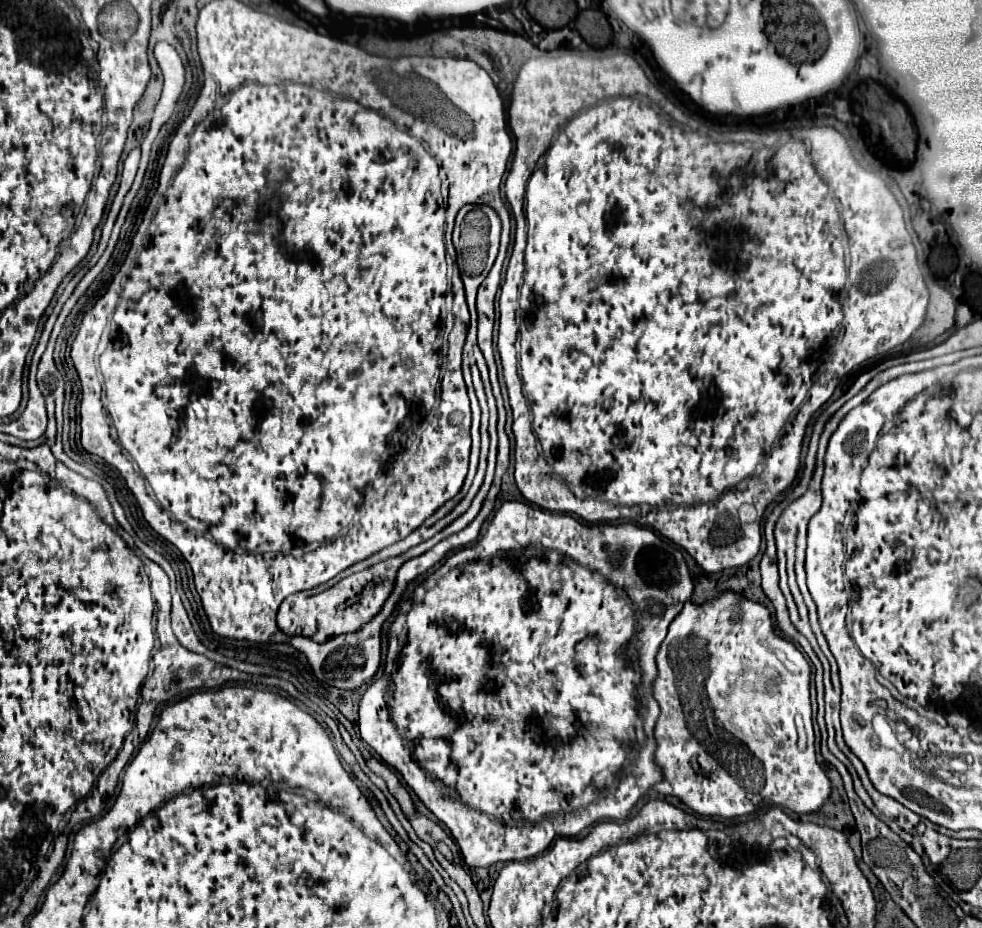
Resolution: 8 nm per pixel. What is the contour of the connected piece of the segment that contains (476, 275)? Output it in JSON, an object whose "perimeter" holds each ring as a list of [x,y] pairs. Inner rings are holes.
{"perimeter":[[[464,205],[458,211],[456,225],[454,225],[454,247],[456,247],[456,255],[458,255],[456,263],[460,267],[460,275],[462,275],[462,281],[466,287],[468,307],[470,307],[470,313],[474,319],[476,319],[476,313],[474,313],[476,291],[494,265],[494,259],[498,255],[498,243],[500,243],[500,217],[492,207],[488,207],[488,205]]]}

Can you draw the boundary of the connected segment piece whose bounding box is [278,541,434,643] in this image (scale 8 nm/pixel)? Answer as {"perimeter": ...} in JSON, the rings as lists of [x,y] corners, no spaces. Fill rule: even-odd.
{"perimeter":[[[424,541],[416,547],[412,547],[410,551],[406,551],[404,555],[386,559],[378,565],[372,565],[372,567],[360,571],[360,573],[354,573],[354,575],[342,579],[340,583],[336,583],[334,587],[330,587],[328,591],[324,591],[320,595],[308,597],[308,595],[296,593],[296,595],[286,597],[280,605],[280,609],[278,609],[278,627],[280,627],[280,631],[290,635],[290,637],[302,635],[302,637],[308,637],[316,643],[326,643],[332,637],[358,631],[360,627],[370,623],[380,613],[380,609],[384,607],[386,599],[390,597],[390,593],[394,589],[396,573],[402,567],[402,563],[406,559],[412,559],[416,555],[426,553],[432,547],[434,547],[432,541]]]}

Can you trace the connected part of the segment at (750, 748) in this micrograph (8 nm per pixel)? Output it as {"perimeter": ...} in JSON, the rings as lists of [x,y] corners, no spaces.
{"perimeter":[[[722,591],[722,593],[718,593],[712,601],[706,601],[706,603],[702,603],[702,605],[696,605],[696,603],[692,603],[692,601],[686,601],[686,603],[684,603],[684,609],[680,611],[680,615],[670,623],[668,635],[666,635],[666,639],[662,641],[660,649],[658,649],[658,655],[656,655],[658,675],[656,675],[656,679],[652,681],[652,695],[654,695],[654,699],[656,699],[658,705],[660,705],[660,717],[658,717],[656,727],[654,727],[654,737],[656,737],[654,763],[662,769],[664,779],[662,779],[662,783],[654,785],[654,789],[656,789],[658,793],[678,797],[686,807],[689,807],[692,811],[704,817],[716,816],[724,817],[724,819],[734,819],[734,817],[748,815],[748,813],[754,813],[754,811],[764,809],[764,807],[786,807],[786,809],[790,809],[790,811],[794,811],[794,813],[800,813],[800,815],[816,813],[816,811],[826,803],[826,799],[830,797],[832,785],[830,785],[830,779],[826,777],[824,769],[820,767],[820,765],[825,764],[825,760],[820,752],[821,733],[816,721],[818,705],[814,682],[814,666],[807,656],[806,658],[810,665],[806,663],[804,655],[802,655],[788,639],[782,639],[782,637],[776,635],[783,634],[777,629],[776,622],[772,623],[770,612],[772,616],[774,616],[774,608],[767,597],[766,601],[762,601],[761,604],[763,605],[760,605],[760,603],[756,603],[756,601],[750,601],[750,599],[738,597],[738,595],[740,595],[740,593],[734,593],[734,591]]]}

